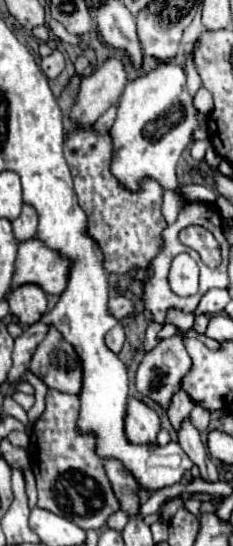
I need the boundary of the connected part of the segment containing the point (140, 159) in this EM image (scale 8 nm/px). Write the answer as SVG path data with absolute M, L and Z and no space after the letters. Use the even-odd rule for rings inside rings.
M159 62L153 70L125 86L117 106L117 120L109 132L115 142L111 172L129 190L137 190L139 180L149 176L155 178L165 190L180 193L188 202L213 203L217 197L214 190L194 183L180 186L175 174L175 164L181 152L187 148L195 130L199 128L197 108L193 106L191 94L185 90L185 80L187 76L181 66Z

